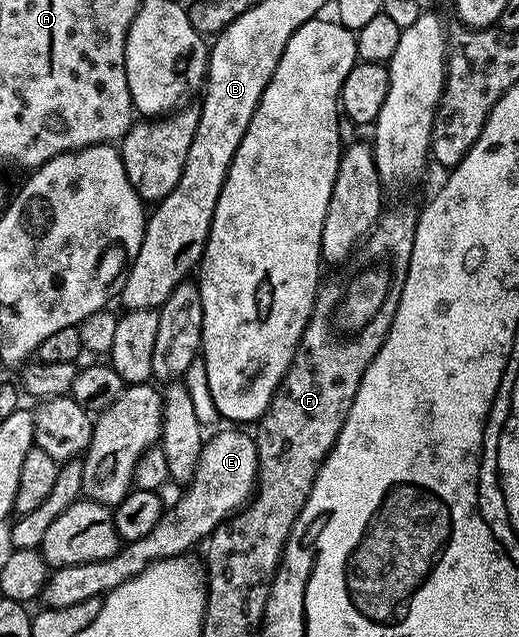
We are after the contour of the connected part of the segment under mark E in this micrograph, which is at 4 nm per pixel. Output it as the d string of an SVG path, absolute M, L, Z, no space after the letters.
M217 429L217 434L205 441L192 481L183 487L181 494L184 495L165 509L158 524L154 524L154 528L150 528L142 540L124 542L109 559L53 569L39 601L44 602L43 605L49 610L57 610L109 594L118 588L118 584L126 584L126 580L138 576L138 572L158 560L187 555L188 549L199 542L201 545L202 540L218 528L218 524L227 522L233 514L243 510L255 495L256 477L260 471L256 439L249 431L248 434L244 431L247 429L228 429L232 430Z

